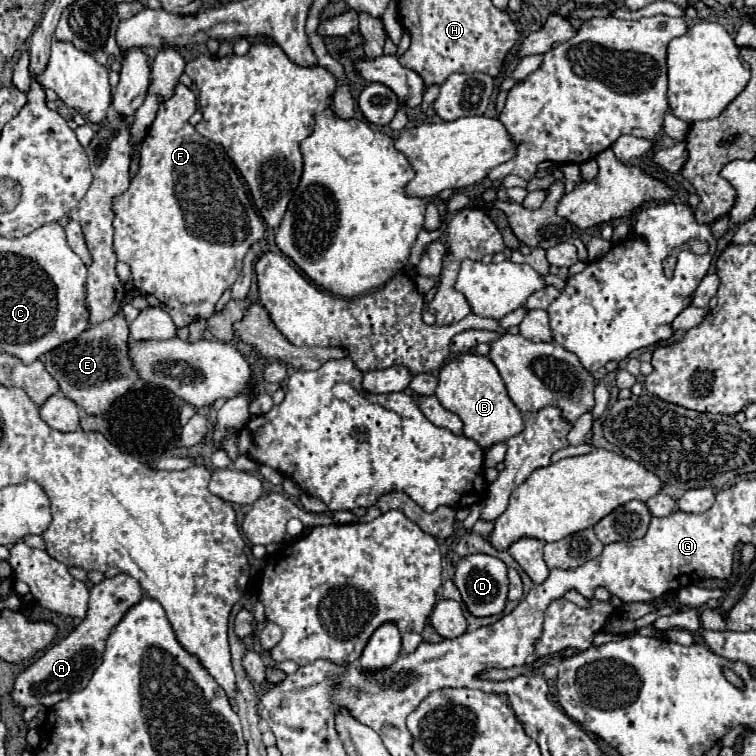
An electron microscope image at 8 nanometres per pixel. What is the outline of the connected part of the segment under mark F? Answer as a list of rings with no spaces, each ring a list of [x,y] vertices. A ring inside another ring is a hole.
[[[178,84],[174,94],[158,106],[156,118],[140,144],[140,170],[130,188],[114,200],[114,252],[118,260],[130,264],[134,288],[150,306],[160,306],[170,314],[176,328],[184,328],[198,318],[210,318],[218,298],[236,282],[242,260],[252,244],[264,236],[264,222],[256,214],[246,186],[224,150],[200,136],[188,118],[196,112],[196,94]]]

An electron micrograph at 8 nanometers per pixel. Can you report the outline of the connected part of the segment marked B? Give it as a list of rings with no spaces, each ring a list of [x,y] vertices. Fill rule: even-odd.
[[[466,352],[448,360],[438,374],[436,398],[446,410],[460,416],[464,422],[464,436],[472,438],[482,448],[504,442],[524,428],[522,412],[510,400],[506,386],[488,356]]]

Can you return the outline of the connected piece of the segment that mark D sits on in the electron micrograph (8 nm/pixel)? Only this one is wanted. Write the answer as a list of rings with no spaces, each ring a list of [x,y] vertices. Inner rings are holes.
[[[470,554],[456,564],[454,582],[462,594],[466,608],[474,616],[492,616],[492,614],[500,614],[504,610],[506,594],[508,594],[508,576],[506,574],[508,574],[506,564],[488,554]]]

